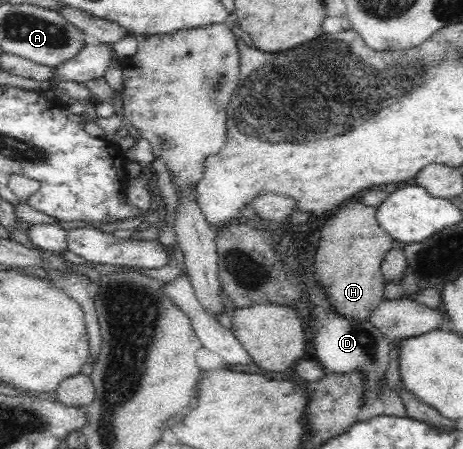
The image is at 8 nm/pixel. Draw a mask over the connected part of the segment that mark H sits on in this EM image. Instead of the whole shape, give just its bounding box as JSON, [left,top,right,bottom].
[313,201,393,321]

